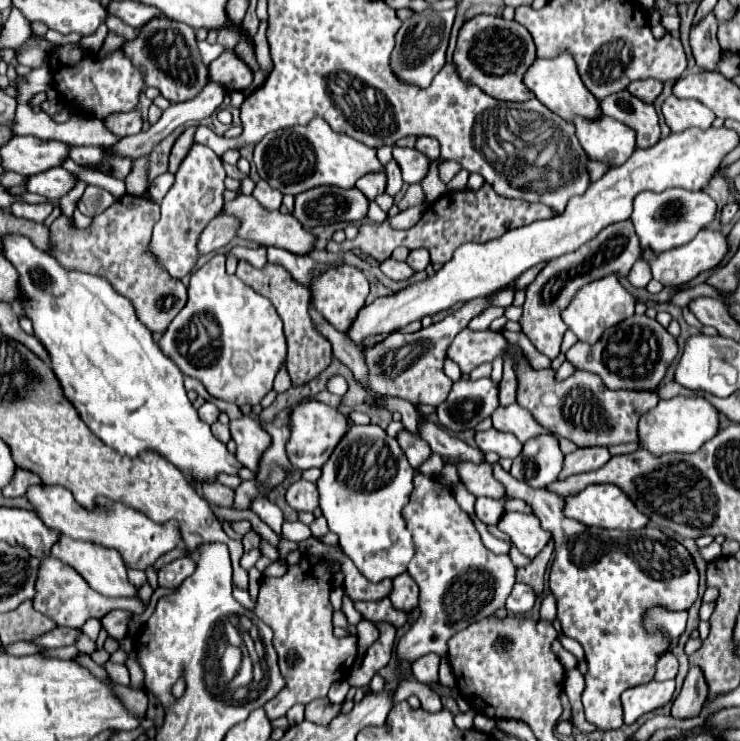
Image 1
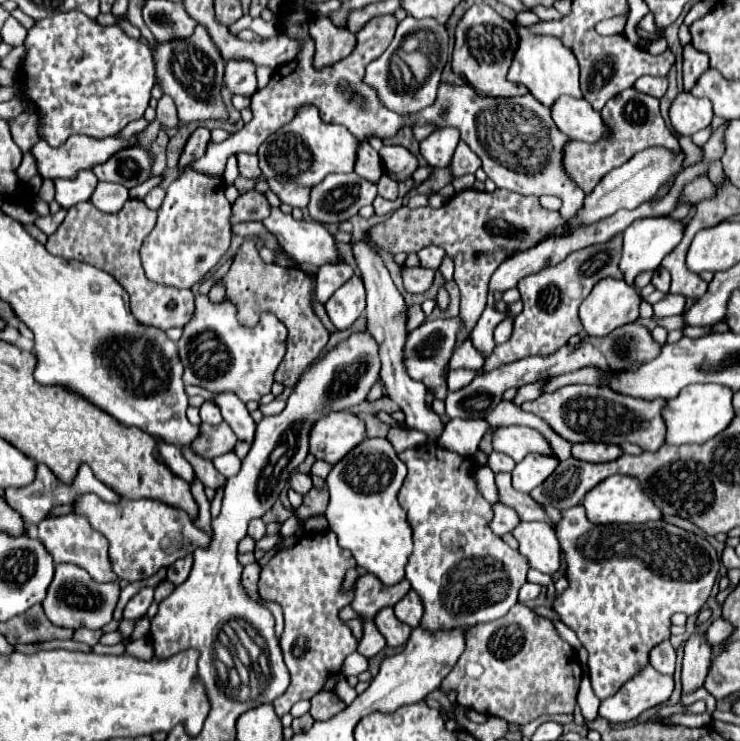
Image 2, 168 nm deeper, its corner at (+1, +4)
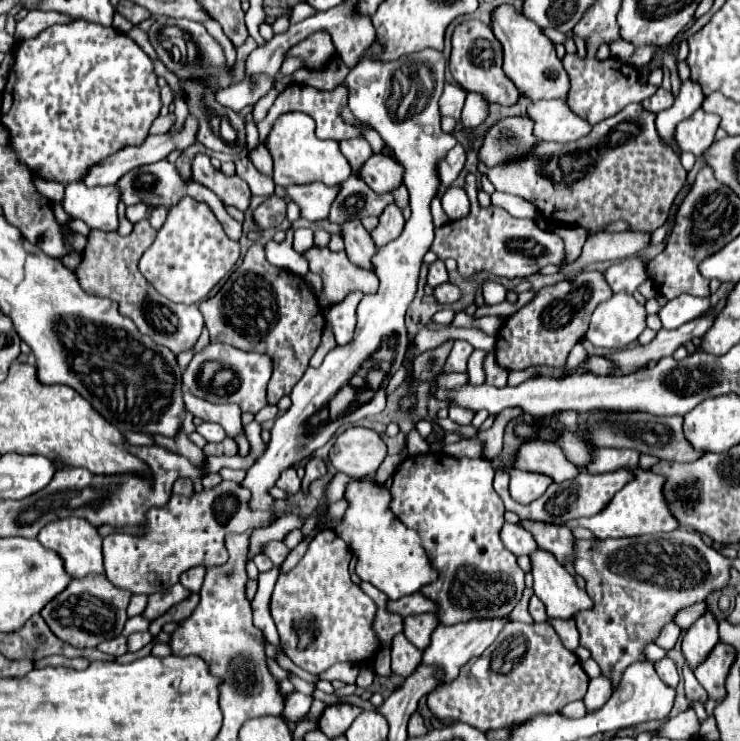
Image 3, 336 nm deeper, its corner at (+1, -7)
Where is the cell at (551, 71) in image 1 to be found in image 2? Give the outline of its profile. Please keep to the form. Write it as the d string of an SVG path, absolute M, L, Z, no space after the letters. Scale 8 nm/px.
M513 20L513 24L517 26L519 46L517 46L517 52L513 56L513 62L511 62L507 78L511 82L527 86L527 90L545 106L551 106L553 100L557 100L557 96L563 96L563 94L581 98L581 90L579 90L579 64L577 64L575 56L569 52L569 48L565 48L559 40L555 40L555 36L531 34L517 20Z

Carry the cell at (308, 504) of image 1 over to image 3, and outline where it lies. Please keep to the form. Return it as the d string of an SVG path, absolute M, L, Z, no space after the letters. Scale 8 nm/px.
M293 467L287 469L287 471L283 471L281 477L279 477L279 481L277 481L277 487L283 489L283 491L287 491L289 495L299 493L301 491L301 479L297 477L297 471Z

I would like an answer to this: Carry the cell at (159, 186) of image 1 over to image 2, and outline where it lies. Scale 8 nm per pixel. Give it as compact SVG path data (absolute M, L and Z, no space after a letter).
M157 186L157 188L153 188L153 190L147 194L147 198L145 198L143 202L145 202L151 210L157 210L157 208L161 206L163 198L165 198L165 190L163 190L161 186Z

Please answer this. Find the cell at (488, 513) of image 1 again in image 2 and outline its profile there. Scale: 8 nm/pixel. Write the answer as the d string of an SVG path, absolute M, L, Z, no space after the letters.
M495 504L493 506L493 512L495 512L495 516L493 516L493 520L491 520L489 526L491 526L491 530L497 536L503 536L507 532L513 532L513 528L521 522L519 516L517 516L517 512L513 512L513 508L509 508L505 504Z

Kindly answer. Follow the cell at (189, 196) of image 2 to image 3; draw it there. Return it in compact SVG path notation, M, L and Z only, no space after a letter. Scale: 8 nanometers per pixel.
M185 197L169 209L157 239L139 259L139 271L163 297L191 305L203 301L209 291L232 272L239 253L239 243L225 235L215 213L209 211L209 205Z

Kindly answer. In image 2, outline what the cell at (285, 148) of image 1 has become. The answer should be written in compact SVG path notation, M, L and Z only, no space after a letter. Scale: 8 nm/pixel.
M305 104L293 116L293 120L281 126L269 140L259 148L259 166L265 178L277 178L281 182L297 182L305 186L319 184L327 174L351 172L355 166L359 140L343 126L325 124L319 118L315 106Z

